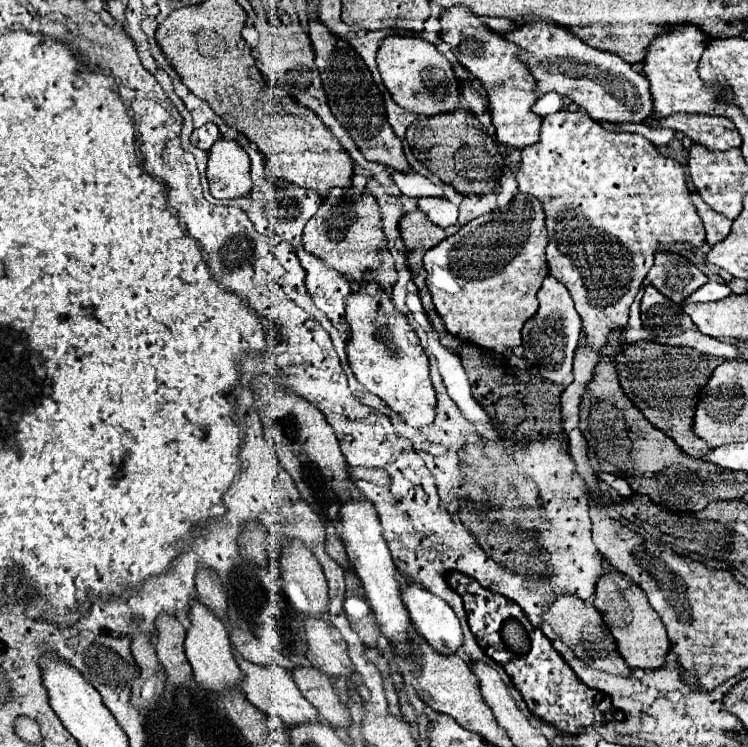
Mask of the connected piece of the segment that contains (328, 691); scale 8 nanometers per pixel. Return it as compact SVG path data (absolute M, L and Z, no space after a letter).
M304 666L298 668L296 672L292 672L294 682L298 684L300 692L304 694L304 698L308 698L308 702L312 702L312 706L320 712L320 716L336 730L348 730L352 720L350 720L350 712L348 706L340 702L330 678L326 674L322 674L320 670L312 668L312 666Z

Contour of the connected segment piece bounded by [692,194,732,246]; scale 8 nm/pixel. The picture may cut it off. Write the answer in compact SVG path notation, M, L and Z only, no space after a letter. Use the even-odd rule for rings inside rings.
M692 194L692 200L694 200L694 206L696 206L696 210L698 210L698 214L700 214L702 222L704 222L706 242L708 242L708 246L714 246L718 240L728 236L732 220L728 220L726 216L714 212L710 206L706 206L704 200L698 194Z

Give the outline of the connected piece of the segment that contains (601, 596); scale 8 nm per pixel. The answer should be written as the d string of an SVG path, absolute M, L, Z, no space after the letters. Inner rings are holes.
M610 572L610 582L608 582L608 574L602 574L594 592L594 606L596 610L600 610L604 624L610 628L618 644L620 656L626 660L630 668L658 670L664 666L664 658L670 650L670 640L666 636L666 628L660 616L654 612L644 590L640 590L636 582L632 582L620 572ZM608 584L610 584L610 590L608 590Z

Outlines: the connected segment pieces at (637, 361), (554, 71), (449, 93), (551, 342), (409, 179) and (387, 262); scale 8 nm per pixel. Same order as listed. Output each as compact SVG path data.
M646 340L626 344L622 348L622 356L630 360L618 364L616 372L620 378L620 386L624 394L632 400L632 404L642 410L644 418L652 426L672 438L686 454L694 458L704 458L710 448L692 432L692 416L696 406L696 398L692 396L706 386L708 378L712 376L716 366L724 362L724 358L712 358L710 354L706 356L688 348L662 346Z
M550 20L518 22L518 28L514 32L504 34L504 38L520 46L520 58L528 64L532 76L536 78L536 82L538 82L536 92L538 94L546 94L546 90L554 90L560 96L566 96L572 102L576 102L596 122L612 122L612 124L634 122L634 124L638 124L638 122L644 122L650 116L652 96L650 96L650 90L648 90L646 76L636 72L632 68L632 64L624 62L616 54L608 54L608 52L596 50L592 46L586 46L572 32L564 30L562 26L558 26L558 24L550 22Z
M386 36L378 50L376 64L392 100L404 110L420 116L436 116L460 108L458 78L454 76L450 62L438 54L430 42L414 36Z
M546 276L540 290L538 290L540 308L538 312L526 320L522 328L522 342L524 342L524 356L532 366L538 366L540 376L546 380L558 382L568 386L572 382L572 356L578 346L580 338L580 316L574 310L572 296L568 288L552 276Z
M392 170L392 176L394 176L394 182L400 188L400 192L406 194L406 196L414 196L414 198L444 196L444 190L440 186L436 186L434 182L428 182L424 176L416 174L416 172L400 174L400 172Z
M330 188L328 198L322 202L318 212L304 226L304 250L322 258L330 268L342 272L348 280L374 280L384 290L396 282L394 258L388 250L388 240L380 226L380 208L370 192L358 192L358 188Z

